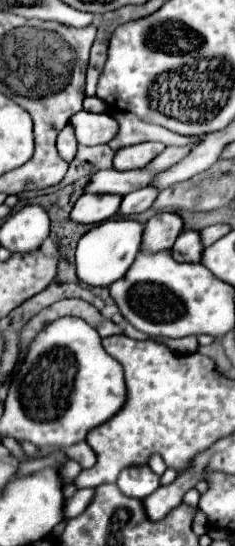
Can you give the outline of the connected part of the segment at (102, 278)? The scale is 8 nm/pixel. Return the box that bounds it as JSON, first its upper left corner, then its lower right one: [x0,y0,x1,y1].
[75,218,143,286]

